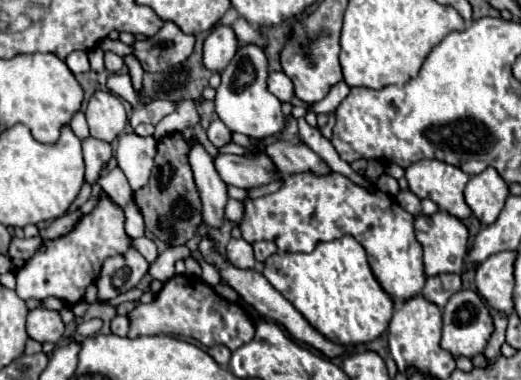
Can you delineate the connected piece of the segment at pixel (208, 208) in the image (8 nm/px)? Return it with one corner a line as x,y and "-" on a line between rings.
195,135
189,139
187,159
203,203
203,221
207,223
207,227
219,227
223,223
223,207
227,203
227,185
217,175
211,155
205,151

